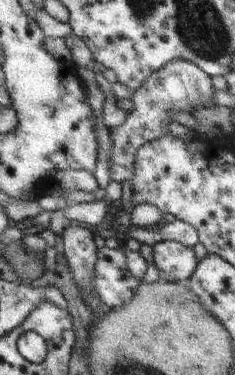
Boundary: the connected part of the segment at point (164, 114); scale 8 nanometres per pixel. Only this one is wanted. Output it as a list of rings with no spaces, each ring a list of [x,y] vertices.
[[[180,58],[166,64],[162,69],[154,72],[141,88],[132,96],[134,109],[126,117],[126,121],[110,129],[110,140],[113,142],[110,161],[110,179],[121,183],[133,181],[136,173],[136,152],[153,139],[165,136],[168,133],[166,125],[172,122],[168,113],[172,110],[192,111],[210,106],[208,99],[212,99],[215,87],[212,77],[193,61]]]

